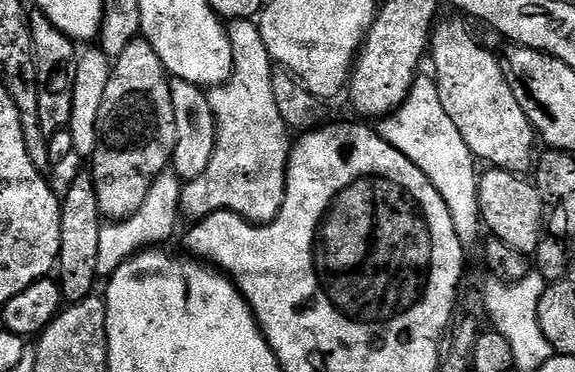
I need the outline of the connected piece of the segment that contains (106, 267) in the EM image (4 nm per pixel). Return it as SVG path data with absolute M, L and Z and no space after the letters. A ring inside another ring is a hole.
M173 172L162 174L152 184L148 196L144 196L144 204L132 212L123 222L107 221L100 232L100 244L98 246L97 263L99 279L109 279L120 268L120 264L127 262L135 254L141 254L147 248L157 247L159 244L166 244L174 234L178 226L180 211L182 208L183 181Z

